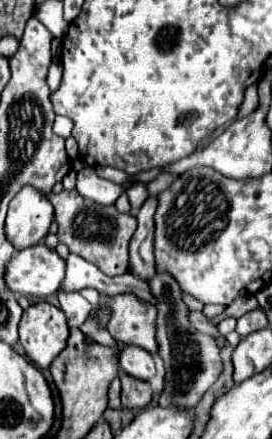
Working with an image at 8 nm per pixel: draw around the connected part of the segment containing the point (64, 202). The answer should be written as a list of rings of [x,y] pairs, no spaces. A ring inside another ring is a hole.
[[[61,191],[45,195],[55,209],[55,221],[59,223],[57,237],[69,247],[71,253],[83,257],[85,261],[97,265],[105,275],[127,273],[127,247],[129,239],[137,229],[137,219],[133,215],[119,213],[113,205],[103,207],[89,199],[83,199],[77,191]]]

